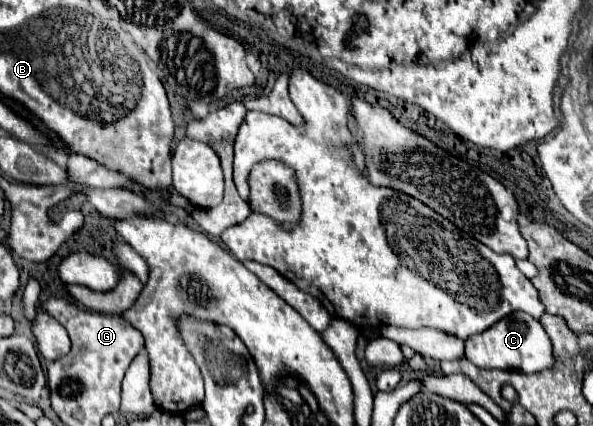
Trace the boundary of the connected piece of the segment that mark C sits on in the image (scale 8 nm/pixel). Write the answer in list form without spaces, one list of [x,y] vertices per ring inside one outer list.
[[[514,312],[482,334],[474,334],[466,340],[466,358],[478,368],[500,368],[500,370],[520,370],[520,372],[542,372],[556,364],[552,342],[536,318],[526,312]]]

